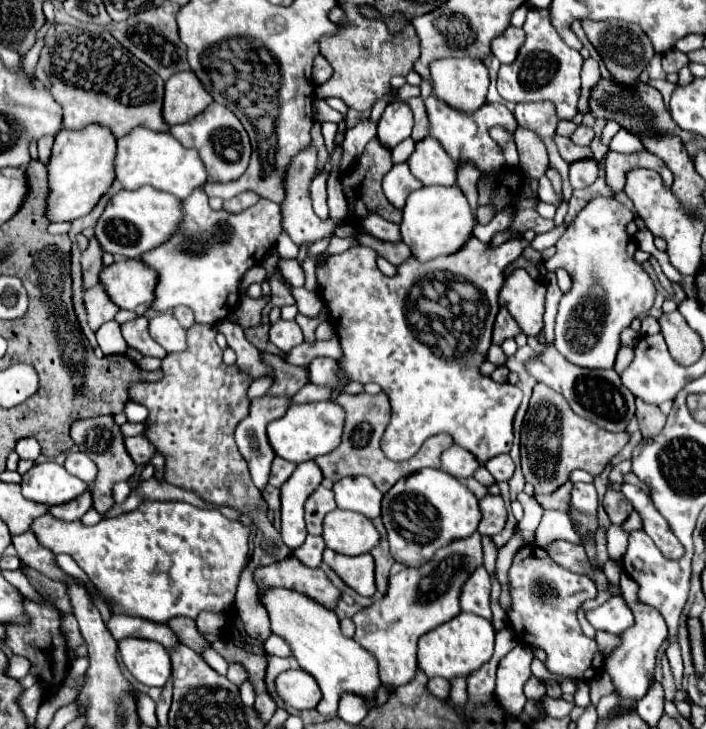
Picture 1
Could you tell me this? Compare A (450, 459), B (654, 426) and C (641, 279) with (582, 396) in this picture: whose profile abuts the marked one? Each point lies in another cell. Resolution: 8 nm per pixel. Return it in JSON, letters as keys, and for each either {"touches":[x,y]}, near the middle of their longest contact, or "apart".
{"A":"apart","B":{"touches":[635,406]},"C":{"touches":[578,364]}}

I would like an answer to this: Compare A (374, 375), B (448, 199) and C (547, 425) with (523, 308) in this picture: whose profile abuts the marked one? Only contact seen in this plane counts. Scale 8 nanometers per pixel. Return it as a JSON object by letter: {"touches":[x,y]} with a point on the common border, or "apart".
{"A":{"touches":[499,292]},"B":"apart","C":"apart"}

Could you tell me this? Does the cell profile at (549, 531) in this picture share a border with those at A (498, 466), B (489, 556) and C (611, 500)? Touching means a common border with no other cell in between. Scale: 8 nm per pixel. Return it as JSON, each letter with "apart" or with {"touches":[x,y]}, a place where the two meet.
{"A":"apart","B":"apart","C":"apart"}

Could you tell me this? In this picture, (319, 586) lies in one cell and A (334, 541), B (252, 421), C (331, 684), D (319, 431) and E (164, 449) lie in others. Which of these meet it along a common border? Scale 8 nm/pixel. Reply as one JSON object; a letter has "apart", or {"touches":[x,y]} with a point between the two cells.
{"A":"apart","B":"apart","C":{"touches":[301,592]},"D":"apart","E":{"touches":[264,566]}}

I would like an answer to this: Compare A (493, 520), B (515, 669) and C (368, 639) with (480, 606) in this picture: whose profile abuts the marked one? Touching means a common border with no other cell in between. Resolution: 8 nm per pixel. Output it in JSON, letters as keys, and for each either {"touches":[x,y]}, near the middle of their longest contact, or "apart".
{"A":"apart","B":"apart","C":{"touches":[463,585]}}

